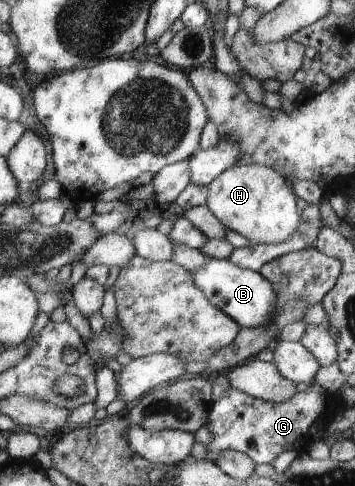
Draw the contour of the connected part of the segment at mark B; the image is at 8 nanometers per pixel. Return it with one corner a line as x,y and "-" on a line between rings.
209,258
208,262
192,273
196,286
199,286
211,300
213,305
222,309
242,328
262,328
271,330
276,325
276,300
278,293
272,281
260,271
245,269
227,260

